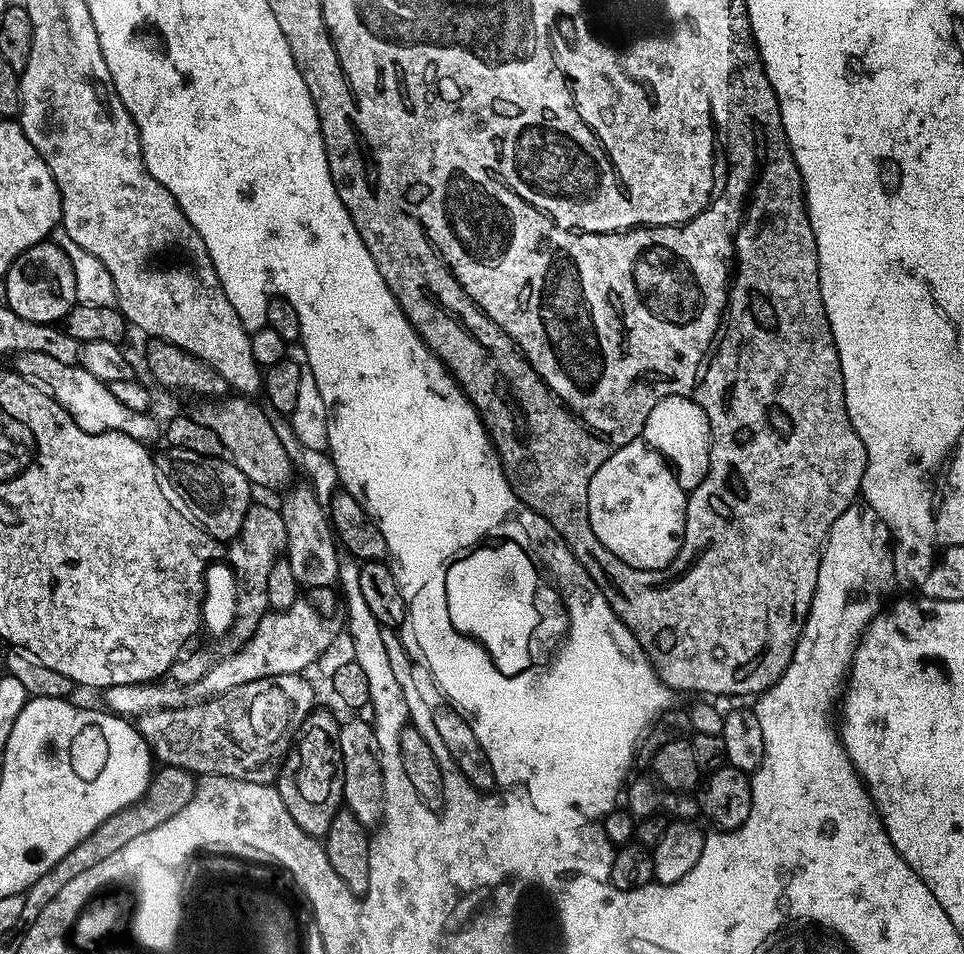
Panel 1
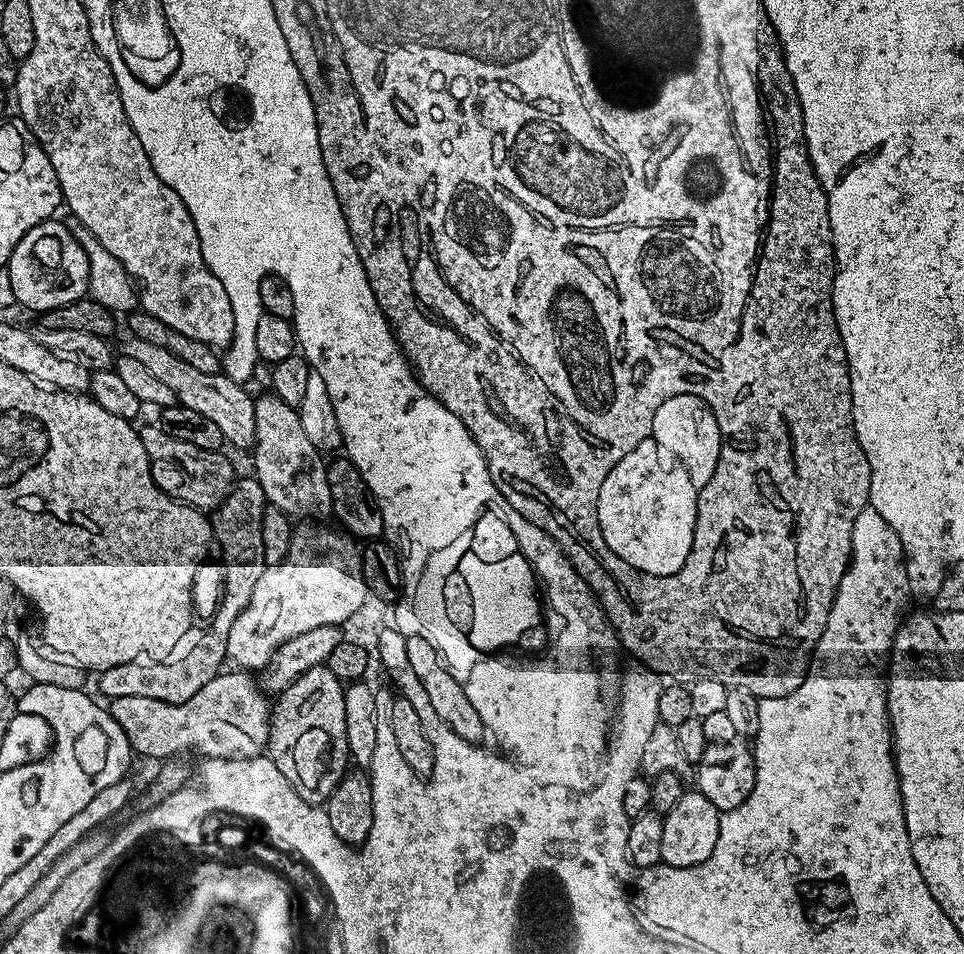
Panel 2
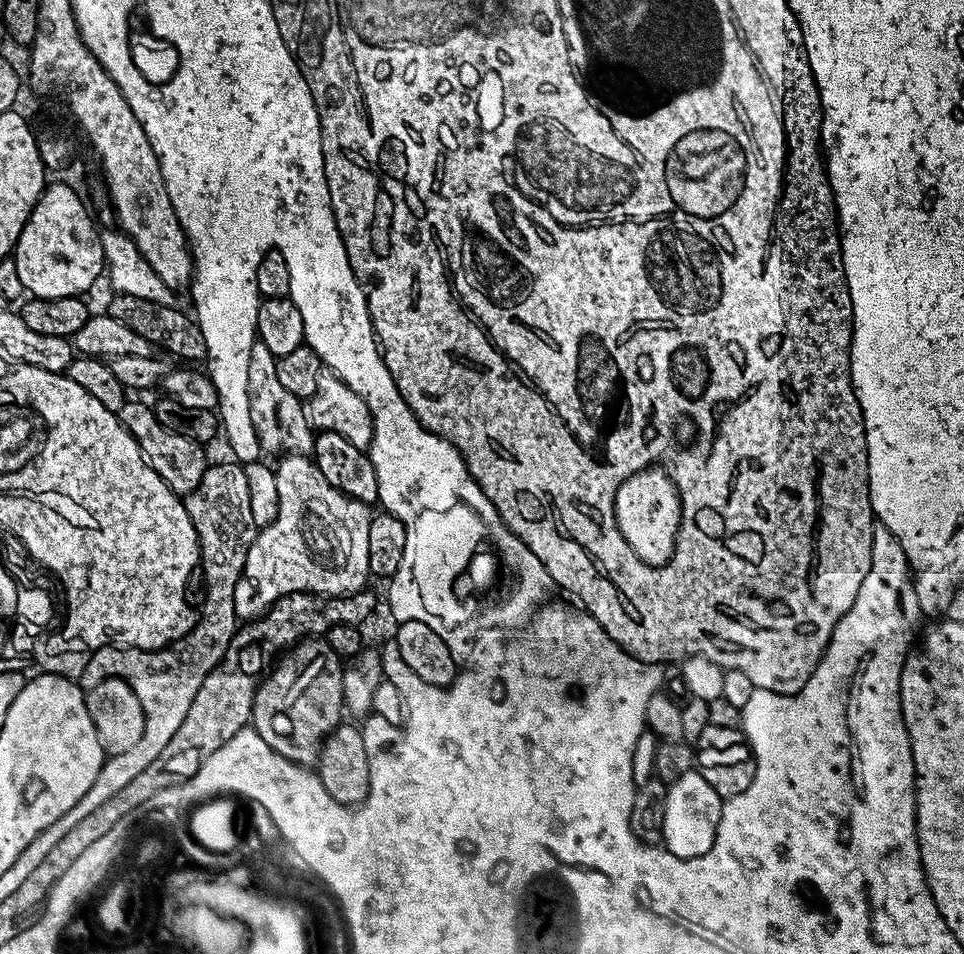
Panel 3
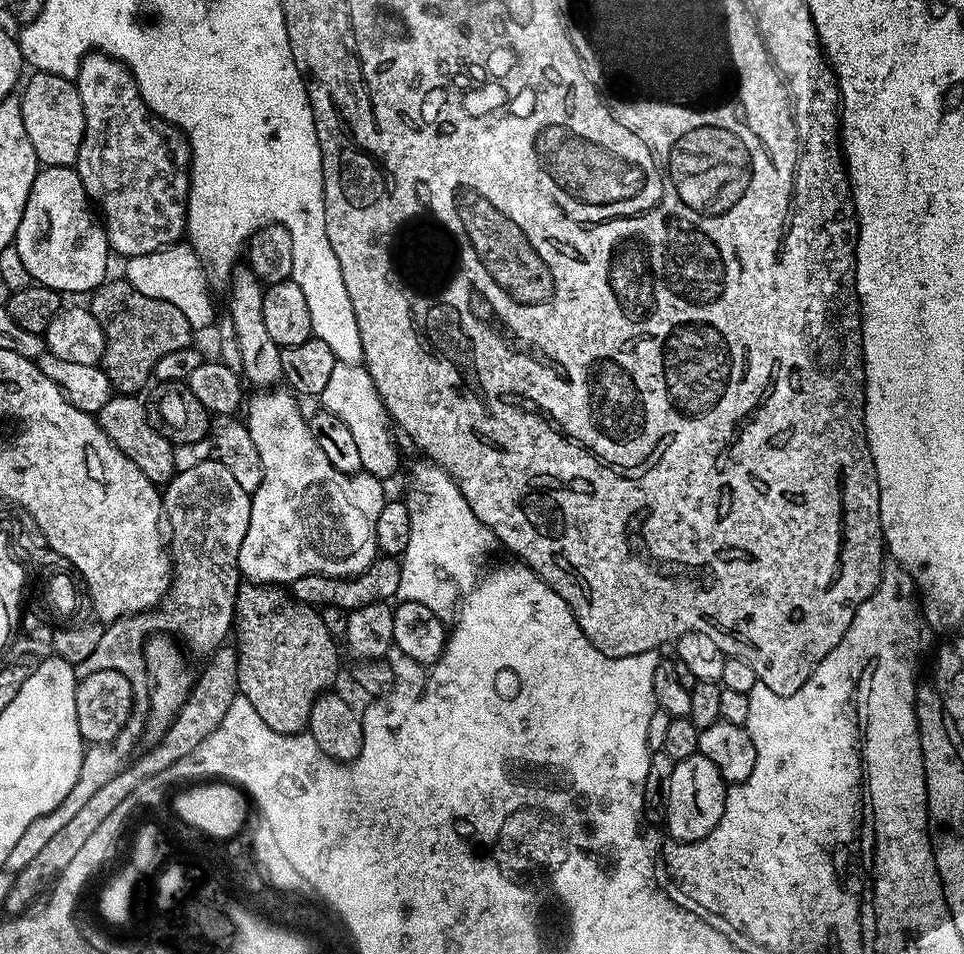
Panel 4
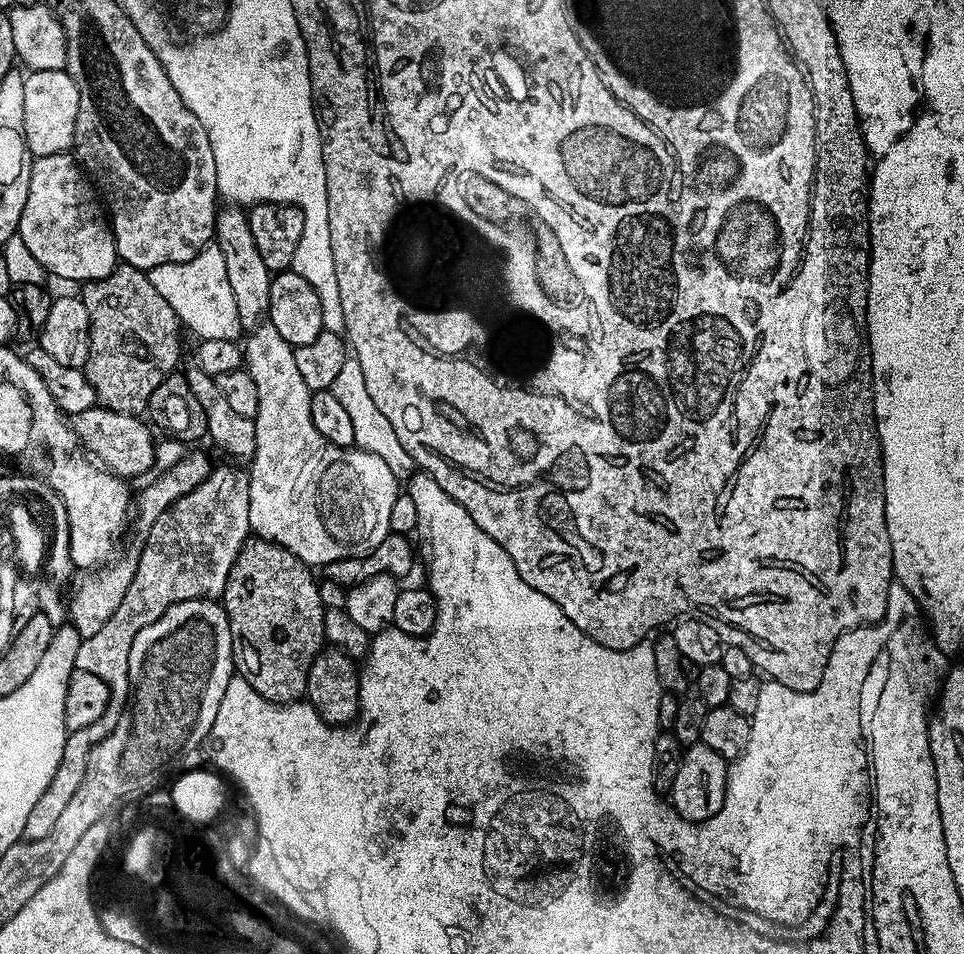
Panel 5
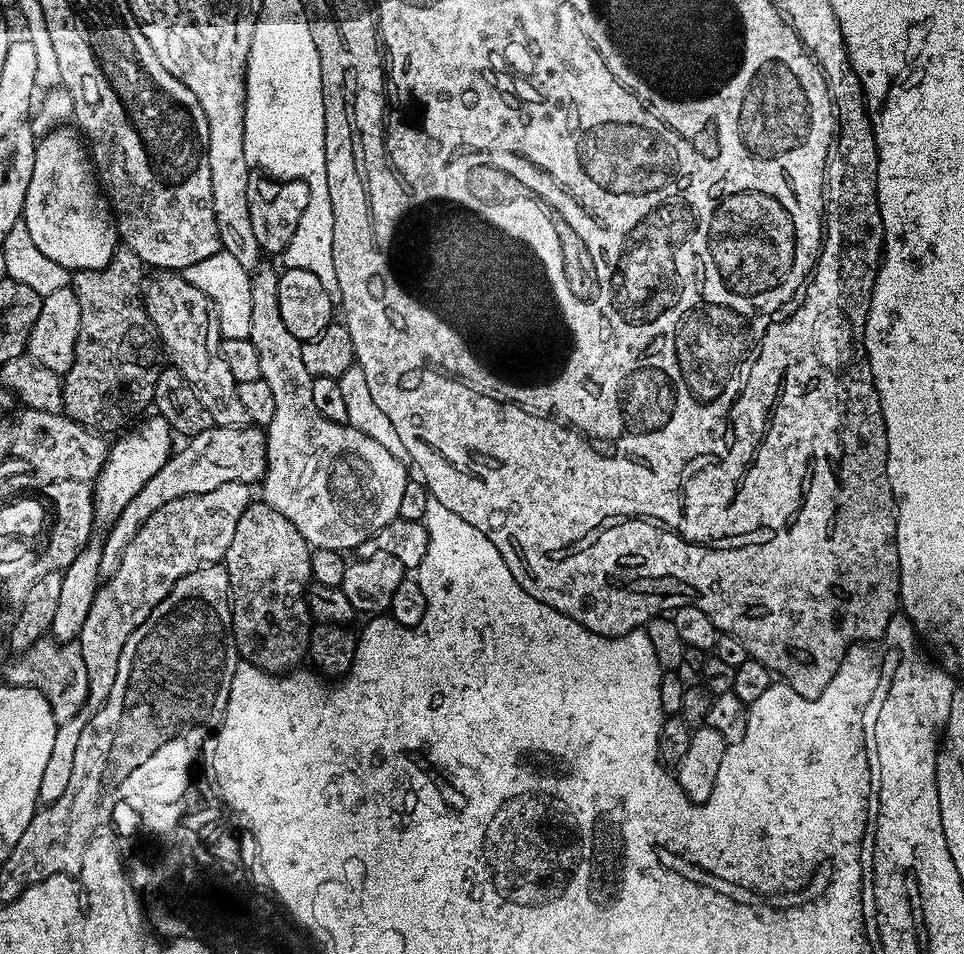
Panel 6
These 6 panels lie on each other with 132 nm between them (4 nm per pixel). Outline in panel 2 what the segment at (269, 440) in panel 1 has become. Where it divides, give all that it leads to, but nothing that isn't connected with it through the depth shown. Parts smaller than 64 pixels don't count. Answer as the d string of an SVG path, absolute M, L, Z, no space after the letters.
M128 338L122 348L123 355L134 358L150 370L150 374L155 374L157 378L162 378L163 384L170 386L174 390L177 401L183 407L196 410L205 418L218 425L218 430L222 430L225 441L236 448L251 449L256 443L254 432L254 406L256 405L253 393L247 392L244 384L235 384L229 376L217 374L202 374L202 370L197 370L195 366L190 366L190 362L182 362L170 350L162 350L162 346L154 346L152 342L142 342L135 338Z

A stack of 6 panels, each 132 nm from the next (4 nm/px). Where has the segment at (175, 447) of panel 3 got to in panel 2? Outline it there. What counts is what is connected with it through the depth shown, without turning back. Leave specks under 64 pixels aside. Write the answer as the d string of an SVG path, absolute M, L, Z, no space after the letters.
M156 422L145 428L141 427L139 434L142 446L146 446L146 454L155 469L154 475L167 496L201 510L215 509L228 497L234 475L232 476L232 464L224 457L223 451L211 452L198 446L190 446L190 442L182 442L182 438L166 434L166 430Z

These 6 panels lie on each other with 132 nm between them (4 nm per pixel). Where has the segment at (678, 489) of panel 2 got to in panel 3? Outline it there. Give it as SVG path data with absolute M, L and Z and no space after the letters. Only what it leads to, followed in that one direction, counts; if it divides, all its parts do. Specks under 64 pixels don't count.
M653 466L640 469L618 488L615 495L616 525L631 550L648 565L668 563L680 528L681 502L673 477Z

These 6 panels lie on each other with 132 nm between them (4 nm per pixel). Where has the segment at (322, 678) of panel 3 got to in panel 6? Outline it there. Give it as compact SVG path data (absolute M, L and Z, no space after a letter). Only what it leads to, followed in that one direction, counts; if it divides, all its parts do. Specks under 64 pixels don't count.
M250 502L238 518L234 538L223 558L224 569L228 571L228 591L232 602L232 633L236 636L236 651L249 664L257 664L262 670L283 674L295 669L296 664L308 655L308 639L314 623L308 609L308 592L312 574L310 558L312 548L298 534L294 522L274 510L274 506L263 502Z

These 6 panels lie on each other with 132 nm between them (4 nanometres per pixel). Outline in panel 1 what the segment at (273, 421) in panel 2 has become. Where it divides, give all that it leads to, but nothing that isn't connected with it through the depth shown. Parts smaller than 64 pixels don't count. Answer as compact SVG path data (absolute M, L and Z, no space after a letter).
M292 486L283 493L284 501L278 504L278 511L282 522L286 522L286 538L288 539L288 546L286 549L286 558L290 562L290 570L294 570L294 578L297 585L308 588L328 588L337 583L337 576L339 574L339 564L341 553L338 551L338 540L332 531L332 524L329 513L326 511L325 505L318 502L315 496L315 490L311 486L304 486L304 488L296 488Z

